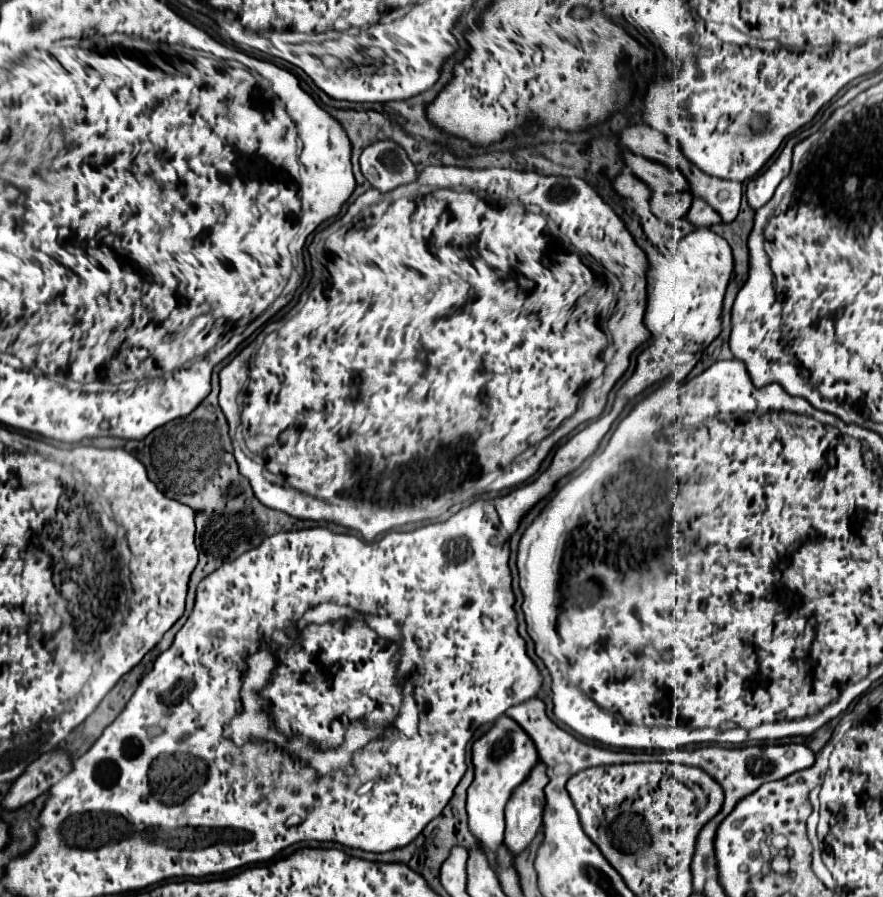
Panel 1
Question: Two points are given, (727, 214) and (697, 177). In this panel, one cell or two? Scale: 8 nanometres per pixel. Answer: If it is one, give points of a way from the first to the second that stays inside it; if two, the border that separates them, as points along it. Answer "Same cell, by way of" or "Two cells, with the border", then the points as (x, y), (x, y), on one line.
Same cell, by way of (710, 197)

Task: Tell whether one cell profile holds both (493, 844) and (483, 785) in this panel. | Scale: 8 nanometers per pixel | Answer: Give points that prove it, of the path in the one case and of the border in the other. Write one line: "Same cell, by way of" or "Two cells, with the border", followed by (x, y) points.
Same cell, by way of (493, 815)

